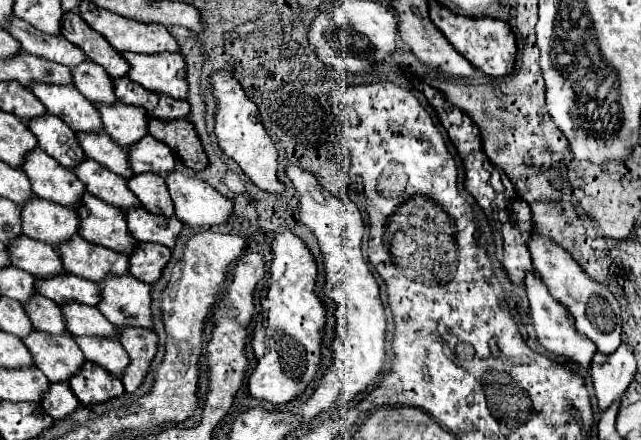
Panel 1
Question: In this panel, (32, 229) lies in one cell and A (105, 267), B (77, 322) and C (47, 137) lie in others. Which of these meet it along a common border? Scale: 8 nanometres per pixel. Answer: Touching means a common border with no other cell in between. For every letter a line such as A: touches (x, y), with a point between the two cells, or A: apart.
A: touches (67, 240)
B: apart
C: apart

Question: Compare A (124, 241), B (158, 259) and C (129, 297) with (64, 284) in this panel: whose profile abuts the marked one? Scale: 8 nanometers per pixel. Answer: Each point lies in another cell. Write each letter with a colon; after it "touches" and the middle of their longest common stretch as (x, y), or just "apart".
A: apart
B: apart
C: touches (99, 294)

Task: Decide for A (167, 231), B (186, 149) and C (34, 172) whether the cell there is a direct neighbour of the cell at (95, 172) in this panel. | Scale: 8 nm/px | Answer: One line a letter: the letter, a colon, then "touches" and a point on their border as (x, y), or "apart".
A: touches (132, 207)
B: apart
C: touches (79, 179)

